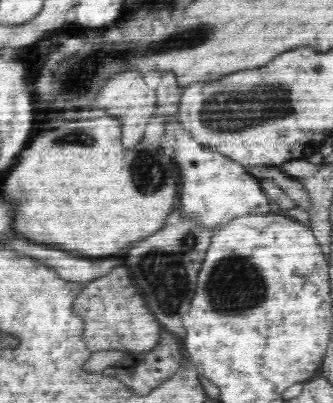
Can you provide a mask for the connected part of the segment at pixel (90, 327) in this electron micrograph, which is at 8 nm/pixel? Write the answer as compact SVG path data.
M124 265L112 269L106 277L100 277L84 287L74 303L79 317L85 325L84 344L94 352L106 350L126 350L134 355L150 352L160 341L160 331L164 328L147 307L145 299L129 275Z

